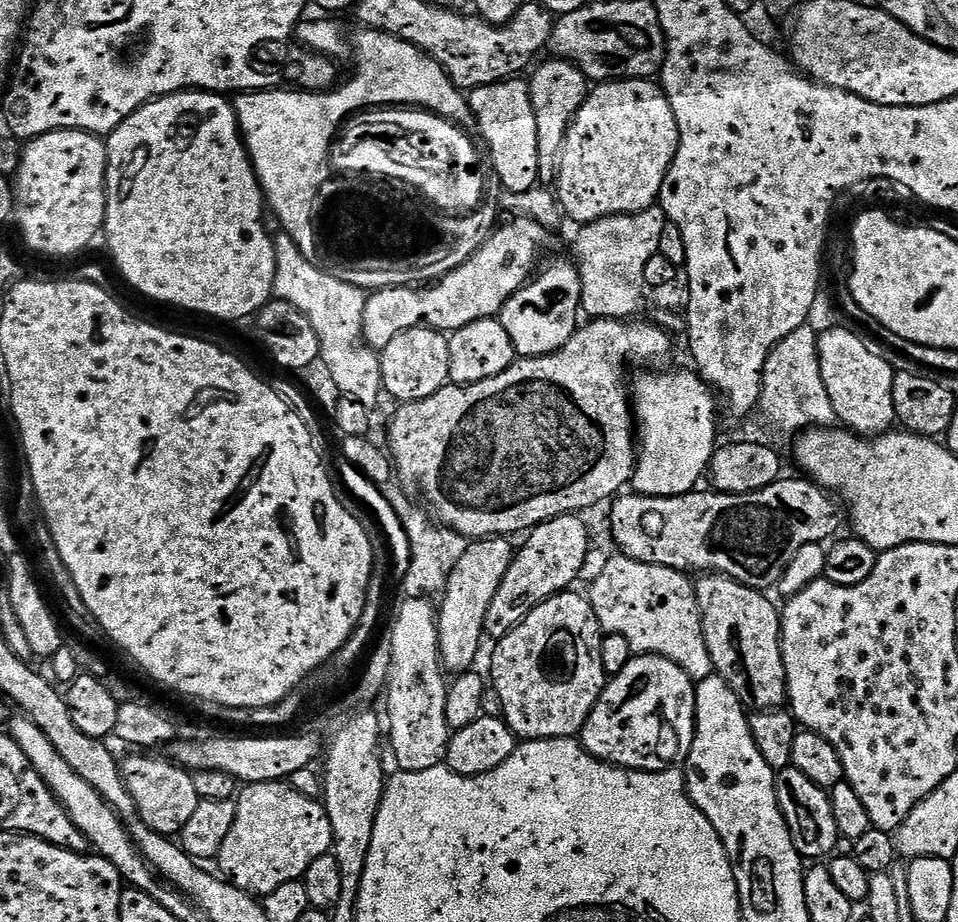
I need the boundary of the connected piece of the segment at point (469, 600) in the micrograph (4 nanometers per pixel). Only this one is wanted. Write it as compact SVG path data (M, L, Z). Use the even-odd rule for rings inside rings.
M485 536L471 541L466 554L459 559L445 582L442 595L438 600L438 646L440 662L445 673L459 674L475 669L476 659L480 656L480 647L486 643L484 623L486 610L490 610L490 602L494 602L494 594L498 594L498 586L502 586L502 578L506 578L506 570L510 570L510 562L514 555L514 544L503 536Z

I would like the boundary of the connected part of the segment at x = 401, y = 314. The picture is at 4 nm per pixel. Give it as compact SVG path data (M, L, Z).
M517 215L515 219L505 228L497 227L480 248L468 252L460 265L439 277L437 284L428 284L425 288L411 288L407 283L396 288L389 286L386 290L376 288L369 295L362 314L364 343L379 350L390 346L390 341L406 330L432 328L451 334L462 330L462 326L470 326L470 322L499 317L502 306L532 279L540 251L550 239L548 229L529 216Z

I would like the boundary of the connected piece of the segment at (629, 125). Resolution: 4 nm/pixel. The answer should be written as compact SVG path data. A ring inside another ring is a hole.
M651 79L600 82L589 91L562 142L554 191L565 217L583 226L607 216L632 216L653 207L680 145L678 122L663 87Z

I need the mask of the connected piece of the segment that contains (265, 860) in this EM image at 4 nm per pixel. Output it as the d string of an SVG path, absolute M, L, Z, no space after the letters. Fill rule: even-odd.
M291 783L249 784L239 789L235 802L234 827L222 842L218 865L223 879L243 892L257 898L269 896L278 886L304 877L314 858L329 855L332 827L328 812L320 800L306 798Z

